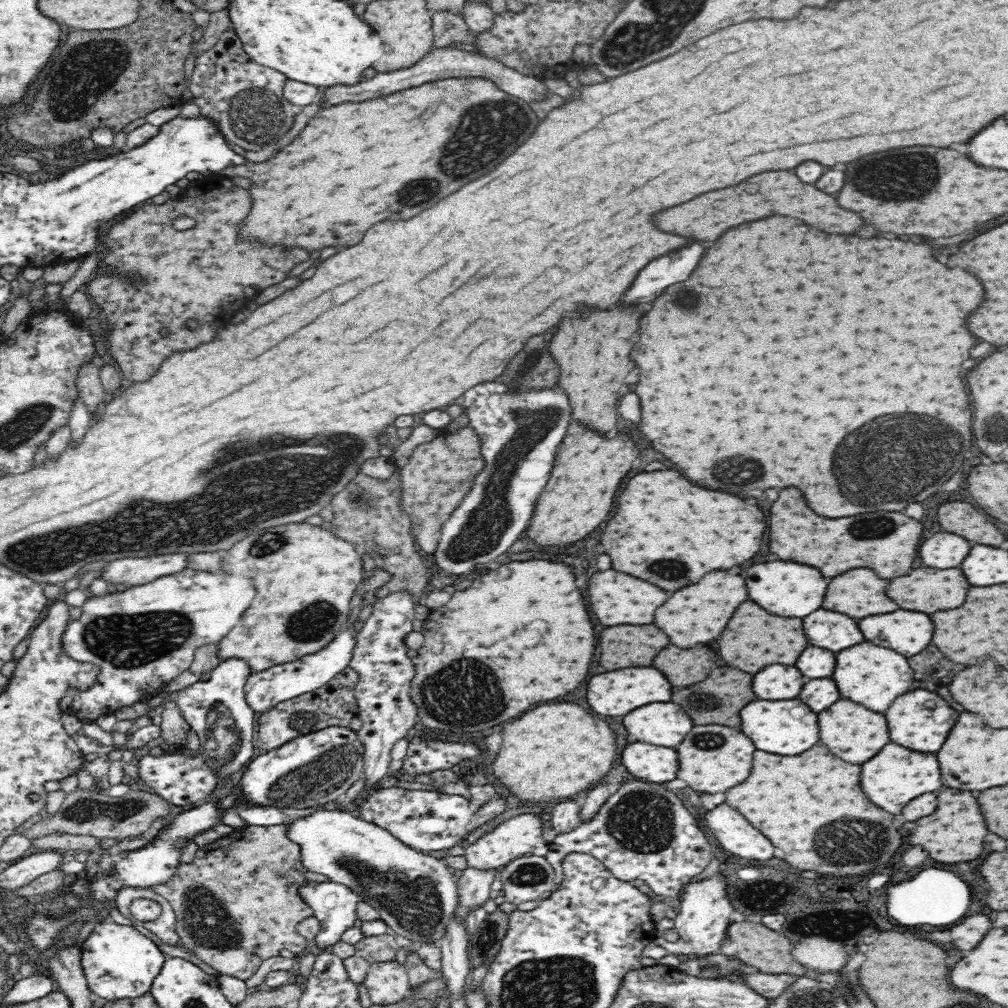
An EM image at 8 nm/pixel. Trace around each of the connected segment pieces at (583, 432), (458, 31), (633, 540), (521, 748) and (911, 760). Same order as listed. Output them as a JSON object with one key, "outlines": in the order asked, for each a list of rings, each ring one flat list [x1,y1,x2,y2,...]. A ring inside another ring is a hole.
{"outlines":[[[572,420,557,452,551,477,541,496,538,497,533,510,534,518,526,534,534,542,544,546,572,544,588,536,598,524,608,520,620,482,628,476,632,462,638,458,638,452,640,450,636,448,634,440,630,440,626,434,620,434,614,440,606,440,597,430],[600,452,626,452,626,454,600,454]],[[438,10,433,12,433,31,434,44,433,49,440,50,448,47,452,42,464,42,470,44,474,42,474,37,462,15,452,10]],[[676,470,642,472,630,478,618,496,618,508,602,530,602,546,612,558,612,566,618,572,632,574,646,582,654,582,662,590,680,590,698,582,712,570,730,570,744,560,758,554,766,532,766,518,758,506,746,504,742,498,724,494,718,490,704,490,688,482]],[[570,702,542,704,504,726,502,748,494,760,494,776,523,804,566,801,592,788,612,768,616,734,586,708]],[[886,744,870,762,862,764,862,790,866,796,880,808,890,814,900,814,900,810,914,798,926,792,934,792,942,786,940,780,940,764,934,754,922,754,916,750,908,750,904,746]]]}

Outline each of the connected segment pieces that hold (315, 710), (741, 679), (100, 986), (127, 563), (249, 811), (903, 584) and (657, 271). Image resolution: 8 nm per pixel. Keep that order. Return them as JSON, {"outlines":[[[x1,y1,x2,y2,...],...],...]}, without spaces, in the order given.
{"outlines":[[[350,666,336,674,324,686,312,692,278,702,270,710,262,712,258,718,258,734,254,747,266,752,276,750,299,735,314,733,328,726,349,726,350,720,359,716,354,688,358,684,358,673]],[[716,668,704,682,692,684,688,688,674,688,672,694,672,702,680,704,694,718,694,722,706,718,706,722,702,720,700,724,722,722,724,726,734,726,734,728,740,726,740,708,752,700,754,700,752,674,746,674,736,668]],[[107,921,97,924,83,943,80,965,95,997,108,1001,124,1001,141,997,151,990,151,984,167,957,160,947,135,927]],[[165,554,146,558,123,558,107,562,100,570,98,579,107,584,140,586,161,576,176,574,186,568,186,554]],[[238,806,236,813,244,819,248,825,276,826,280,824,290,825,300,818,310,816,311,810,294,810,292,808,255,808,255,806]],[[916,568,908,576,894,578,888,586,888,594,904,610,922,610,926,614,932,614,938,610,952,610,952,608,962,606,962,602,966,600,968,588,970,588,970,584,966,582,966,576,962,574,960,568,952,568,952,570]],[[692,242,690,246,684,246,676,252,670,252,650,262,638,274,636,282,628,290,624,304,652,302,658,294,662,294,660,292,662,288,688,280,688,274,692,274,692,270,698,266,702,254,704,254,704,246,700,246,698,242]]]}

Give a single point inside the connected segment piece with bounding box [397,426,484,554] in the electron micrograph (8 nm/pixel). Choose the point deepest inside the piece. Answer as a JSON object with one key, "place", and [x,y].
{"place":[438,474]}

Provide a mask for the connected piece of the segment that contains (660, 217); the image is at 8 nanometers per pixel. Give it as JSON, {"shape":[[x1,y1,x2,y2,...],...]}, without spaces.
{"shape":[[768,170,768,172,756,174,754,178,748,178,746,182,740,182,738,186,702,194,686,204,658,212,652,220,652,224,668,234,694,236,698,240,716,240,732,226,768,218,768,216,776,216,776,214,800,218,806,224,812,224,820,230,832,230,834,234,850,234,856,228,864,226,864,222,862,222,862,218,858,218,858,214,840,210,834,196,816,190,812,184,800,182,798,176,792,174,790,170,780,170,780,172]]}

